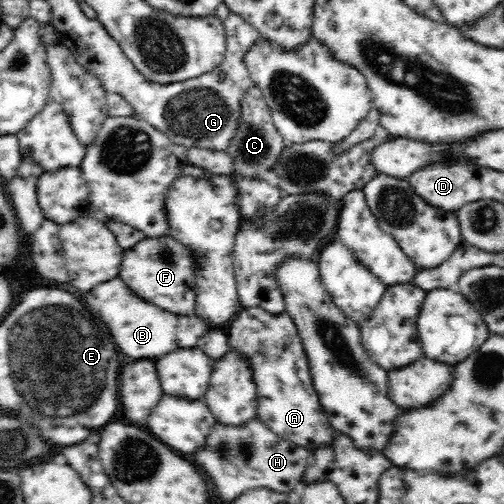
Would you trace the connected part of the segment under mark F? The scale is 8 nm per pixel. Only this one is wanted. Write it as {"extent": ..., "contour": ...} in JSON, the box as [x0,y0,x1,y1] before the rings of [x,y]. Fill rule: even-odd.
{"extent":[118,235,196,314],"contour":[[[170,235],[146,238],[132,246],[124,254],[118,278],[124,280],[134,295],[164,308],[168,313],[195,314],[196,294],[192,286],[195,279],[195,258],[192,257],[192,250]]]}

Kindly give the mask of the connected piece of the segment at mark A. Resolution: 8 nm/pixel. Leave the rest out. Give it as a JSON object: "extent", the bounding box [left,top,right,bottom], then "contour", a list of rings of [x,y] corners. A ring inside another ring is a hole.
{"extent":[228,307,335,450],"contour":[[[260,307],[242,308],[232,320],[228,347],[248,361],[258,393],[259,419],[278,436],[310,450],[332,442],[335,428],[316,400],[308,361],[297,327],[288,313],[272,314]]]}

